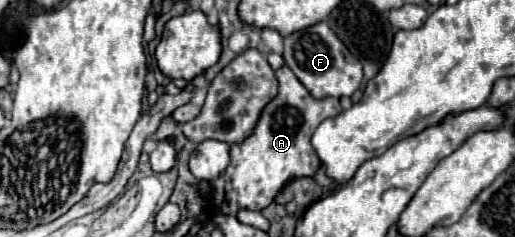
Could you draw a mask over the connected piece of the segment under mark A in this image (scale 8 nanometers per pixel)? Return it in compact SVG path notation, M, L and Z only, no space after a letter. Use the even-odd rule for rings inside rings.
M281 66L275 76L279 80L279 94L265 106L255 132L245 142L231 144L229 168L211 182L211 202L217 206L215 210L219 214L235 216L241 208L263 210L287 182L301 176L313 176L321 166L311 148L311 134L323 120L341 112L339 100L313 98L287 66Z

